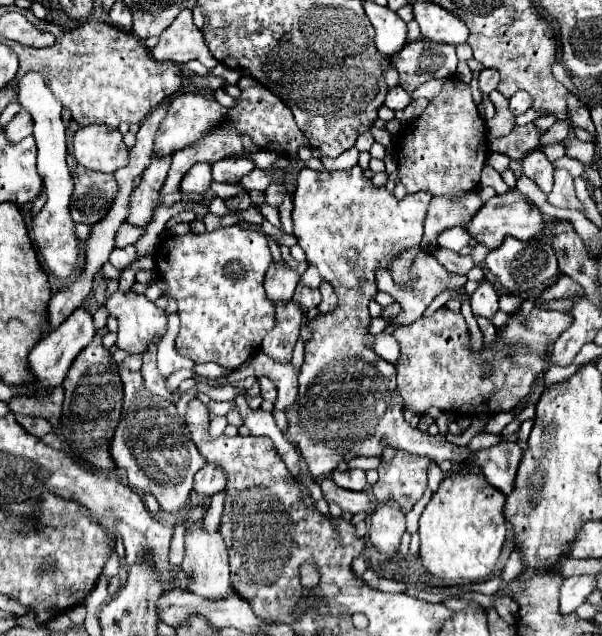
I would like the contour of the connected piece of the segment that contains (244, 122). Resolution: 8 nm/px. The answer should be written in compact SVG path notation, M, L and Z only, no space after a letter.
M242 76L240 82L238 82L238 88L242 90L240 98L238 98L238 106L236 108L230 108L228 110L228 120L212 134L208 134L208 138L202 138L200 142L196 142L194 146L190 148L184 148L180 152L176 152L172 156L172 164L170 164L170 170L168 170L168 178L166 178L166 184L160 192L160 196L166 196L166 194L172 194L172 192L178 192L180 190L180 180L182 176L198 162L208 162L208 164L214 164L226 156L246 156L248 152L244 150L242 142L240 142L240 136L242 134L250 134L256 142L258 148L266 148L266 150L272 150L276 152L278 156L282 158L290 158L298 152L298 148L302 144L306 144L306 136L302 134L302 130L296 126L294 122L294 116L290 112L290 108L278 98L274 96L268 88L264 88L260 82L256 82L252 76Z

